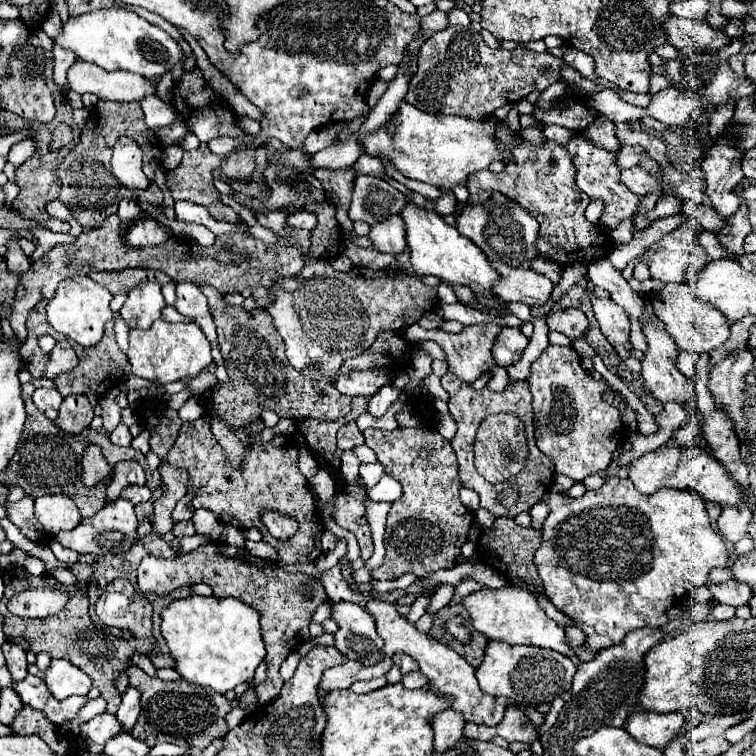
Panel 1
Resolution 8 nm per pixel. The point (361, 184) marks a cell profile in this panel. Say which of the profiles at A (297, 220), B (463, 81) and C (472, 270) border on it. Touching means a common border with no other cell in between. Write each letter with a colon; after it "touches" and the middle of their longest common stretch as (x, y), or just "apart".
A: apart
B: apart
C: touches (403, 206)

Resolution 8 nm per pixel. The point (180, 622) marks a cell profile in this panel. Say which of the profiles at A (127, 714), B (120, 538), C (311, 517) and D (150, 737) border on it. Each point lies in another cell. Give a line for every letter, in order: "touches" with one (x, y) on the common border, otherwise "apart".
A: apart
B: apart
C: apart
D: touches (202, 686)

